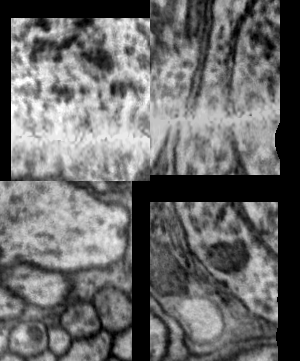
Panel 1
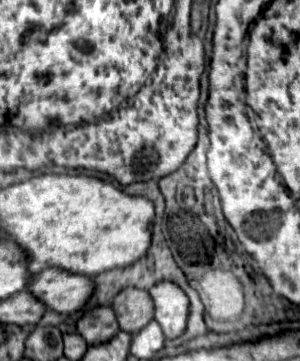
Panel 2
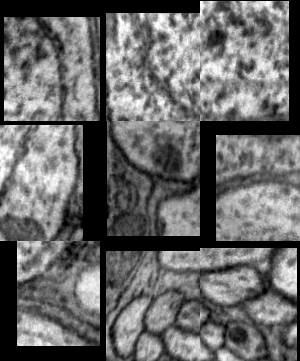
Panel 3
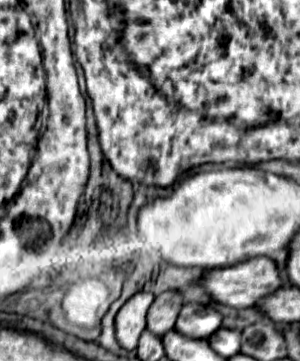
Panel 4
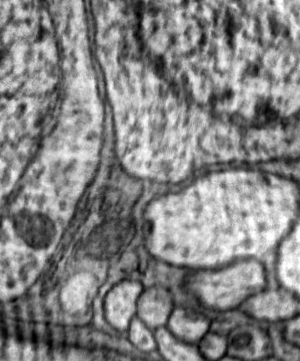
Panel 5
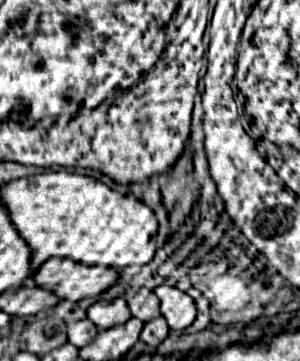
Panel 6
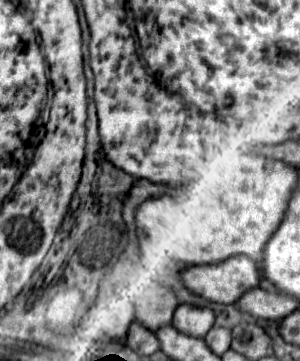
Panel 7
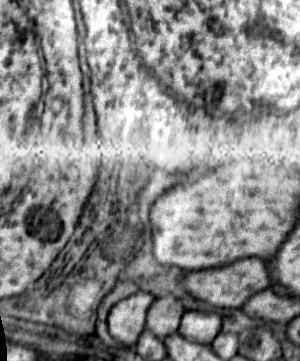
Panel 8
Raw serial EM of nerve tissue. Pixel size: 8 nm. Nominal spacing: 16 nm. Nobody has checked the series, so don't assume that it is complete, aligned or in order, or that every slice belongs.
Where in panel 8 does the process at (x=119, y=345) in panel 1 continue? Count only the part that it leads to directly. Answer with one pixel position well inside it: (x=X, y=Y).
(x=153, y=350)

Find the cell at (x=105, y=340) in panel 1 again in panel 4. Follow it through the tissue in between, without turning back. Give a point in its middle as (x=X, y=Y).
(x=194, y=355)

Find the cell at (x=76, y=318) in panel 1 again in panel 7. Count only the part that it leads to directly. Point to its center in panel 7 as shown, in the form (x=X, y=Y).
(x=191, y=320)

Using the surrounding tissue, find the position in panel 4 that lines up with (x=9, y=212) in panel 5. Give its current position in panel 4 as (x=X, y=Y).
(x=9, y=213)

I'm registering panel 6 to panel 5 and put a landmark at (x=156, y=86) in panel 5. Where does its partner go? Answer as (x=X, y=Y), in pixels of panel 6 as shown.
(x=148, y=89)

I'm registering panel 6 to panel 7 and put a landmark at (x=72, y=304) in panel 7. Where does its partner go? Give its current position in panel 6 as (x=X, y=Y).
(x=218, y=287)

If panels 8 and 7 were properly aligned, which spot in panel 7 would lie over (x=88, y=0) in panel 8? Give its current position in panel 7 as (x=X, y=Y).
(x=94, y=5)

